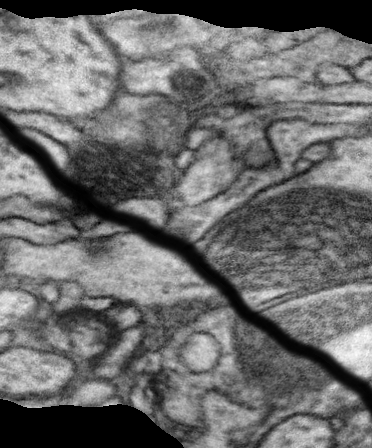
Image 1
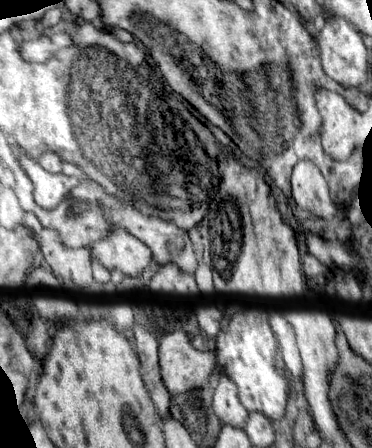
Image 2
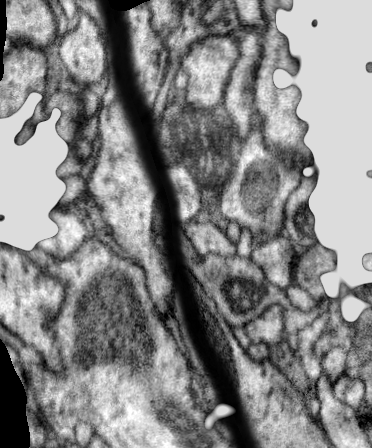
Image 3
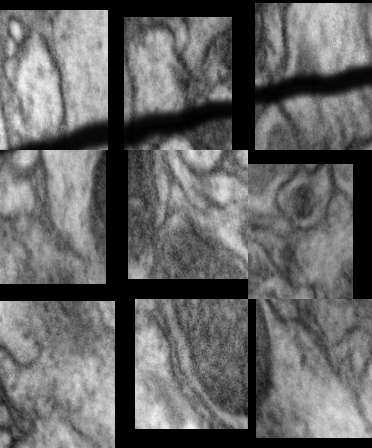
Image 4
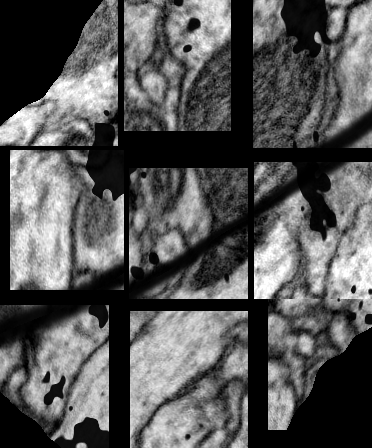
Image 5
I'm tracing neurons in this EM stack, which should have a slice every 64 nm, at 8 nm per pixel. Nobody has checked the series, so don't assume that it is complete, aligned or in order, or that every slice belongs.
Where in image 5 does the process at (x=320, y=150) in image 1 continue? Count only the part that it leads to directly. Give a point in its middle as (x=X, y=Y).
(x=173, y=70)

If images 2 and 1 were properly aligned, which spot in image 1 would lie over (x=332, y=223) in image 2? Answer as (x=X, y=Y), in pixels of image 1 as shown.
(x=147, y=358)

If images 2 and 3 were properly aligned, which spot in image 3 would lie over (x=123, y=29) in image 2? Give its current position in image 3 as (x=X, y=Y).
(x=221, y=437)

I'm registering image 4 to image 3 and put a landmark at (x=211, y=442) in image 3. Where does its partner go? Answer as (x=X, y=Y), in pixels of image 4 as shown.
(x=186, y=415)

